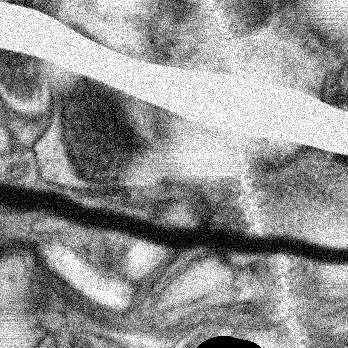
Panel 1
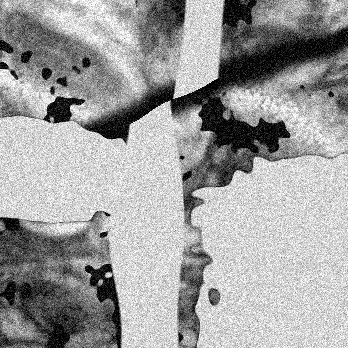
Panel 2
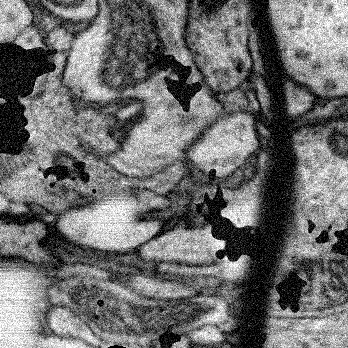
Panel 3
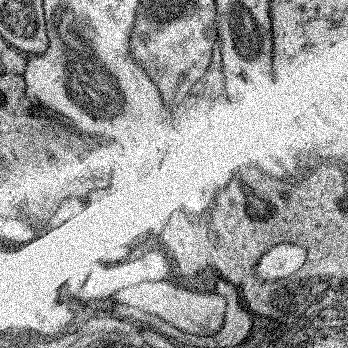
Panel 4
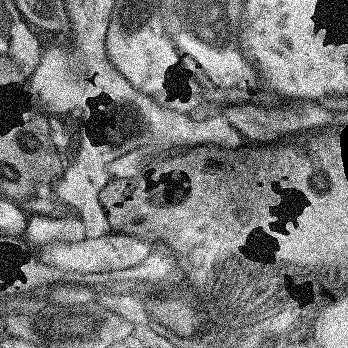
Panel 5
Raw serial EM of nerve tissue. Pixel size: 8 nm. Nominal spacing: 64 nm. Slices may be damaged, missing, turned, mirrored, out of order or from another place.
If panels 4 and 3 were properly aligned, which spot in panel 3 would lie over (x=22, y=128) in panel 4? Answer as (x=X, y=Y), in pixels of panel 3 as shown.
(x=46, y=117)

